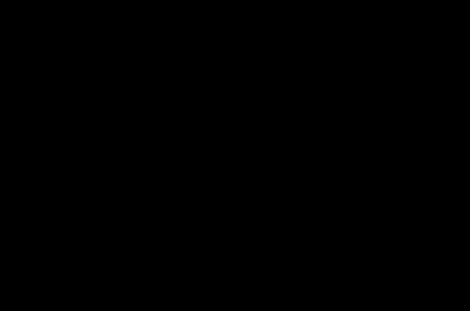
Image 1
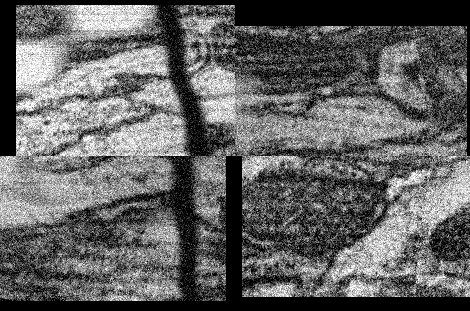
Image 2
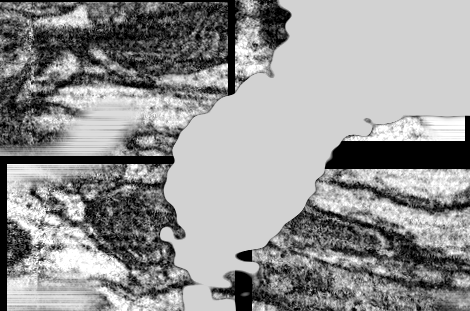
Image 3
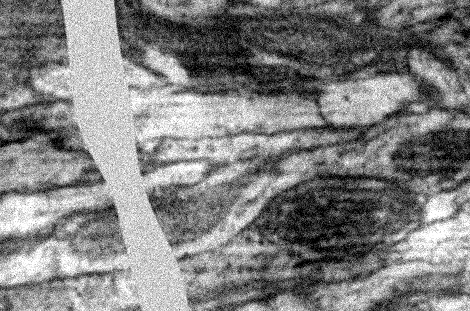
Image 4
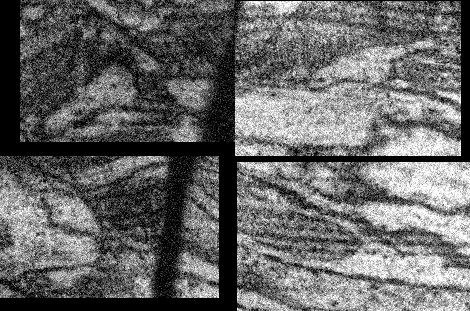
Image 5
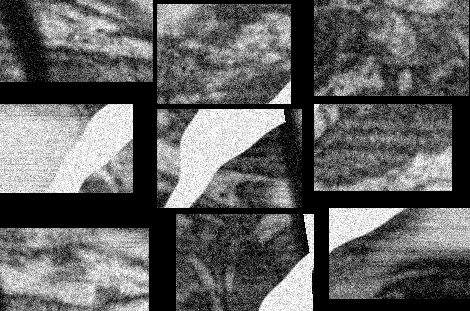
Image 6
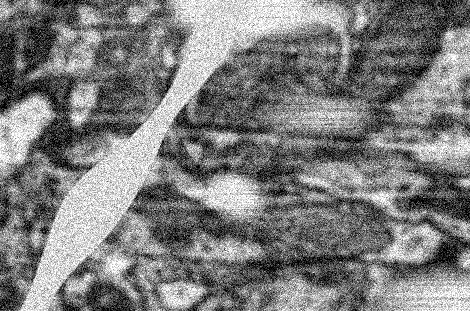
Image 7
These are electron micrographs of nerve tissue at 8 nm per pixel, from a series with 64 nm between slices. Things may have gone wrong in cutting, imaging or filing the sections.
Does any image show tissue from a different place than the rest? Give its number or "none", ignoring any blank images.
none

